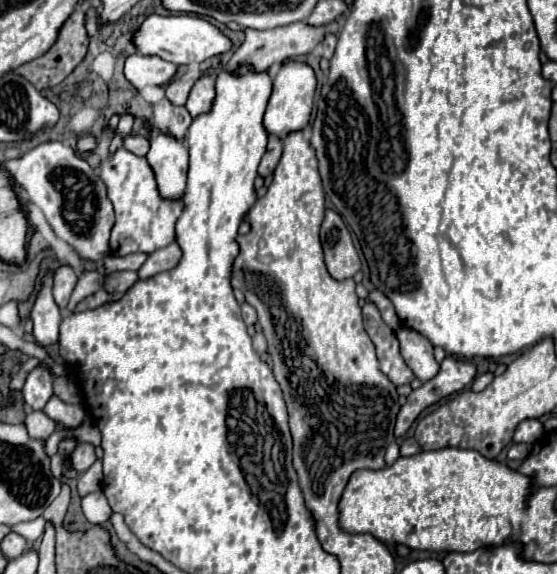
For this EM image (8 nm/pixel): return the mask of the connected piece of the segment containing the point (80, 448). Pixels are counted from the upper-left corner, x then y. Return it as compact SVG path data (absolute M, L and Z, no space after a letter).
M77 441L75 449L69 453L69 463L75 471L87 471L95 463L95 447L91 443L81 443Z

